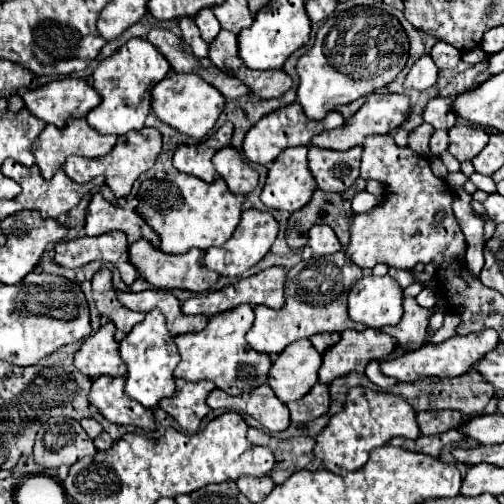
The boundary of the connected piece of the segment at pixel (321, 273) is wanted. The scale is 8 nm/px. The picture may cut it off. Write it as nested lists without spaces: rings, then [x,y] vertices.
[[[345,249],[333,255],[315,257],[315,263],[301,269],[299,273],[289,271],[285,279],[285,307],[269,309],[265,305],[257,305],[255,323],[247,333],[247,343],[259,353],[275,357],[289,343],[317,333],[343,333],[347,329],[365,331],[367,327],[363,323],[355,323],[347,315],[347,293],[361,277],[361,267],[357,267],[353,259],[345,255]]]

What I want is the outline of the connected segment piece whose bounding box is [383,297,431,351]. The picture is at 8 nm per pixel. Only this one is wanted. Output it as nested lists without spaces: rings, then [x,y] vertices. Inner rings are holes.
[[[415,297],[403,299],[403,319],[397,327],[383,329],[387,335],[391,335],[397,341],[397,347],[403,347],[407,351],[415,351],[423,347],[427,339],[427,319],[431,315],[429,309],[423,309],[417,305]]]

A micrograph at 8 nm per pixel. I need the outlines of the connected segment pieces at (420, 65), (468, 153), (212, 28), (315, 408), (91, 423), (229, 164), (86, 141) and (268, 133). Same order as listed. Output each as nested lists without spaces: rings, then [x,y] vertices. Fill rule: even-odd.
[[[423,55],[423,57],[411,67],[411,71],[407,73],[405,89],[423,91],[423,89],[433,87],[435,81],[437,81],[437,65],[433,63],[431,55]]]
[[[453,127],[449,129],[449,153],[459,161],[471,161],[489,141],[481,127]]]
[[[203,9],[195,17],[195,23],[197,23],[197,27],[199,27],[201,37],[205,39],[205,43],[211,43],[217,37],[217,33],[221,31],[221,27],[219,27],[219,23],[217,23],[217,19],[215,19],[215,15],[213,15],[211,9]]]
[[[317,383],[303,399],[287,403],[287,407],[291,411],[291,421],[293,423],[309,423],[309,421],[321,417],[323,413],[327,413],[329,403],[331,403],[329,385]]]
[[[82,419],[80,424],[91,439],[95,439],[103,432],[103,427],[95,419]]]
[[[225,147],[217,151],[217,155],[213,157],[213,165],[215,165],[215,171],[227,183],[231,193],[247,195],[257,187],[257,181],[259,181],[257,171],[247,167],[243,157],[233,147]]]
[[[71,119],[67,127],[57,129],[53,125],[45,125],[45,129],[39,133],[39,137],[35,139],[33,143],[33,155],[35,155],[35,165],[39,167],[41,171],[41,177],[45,181],[49,181],[55,171],[65,165],[65,159],[71,157],[71,155],[79,155],[79,157],[87,157],[87,159],[97,159],[97,157],[103,157],[107,155],[113,145],[115,145],[117,137],[115,135],[97,135],[97,131],[93,131],[85,119]]]
[[[291,103],[285,107],[279,107],[277,111],[261,117],[245,135],[243,139],[243,153],[251,163],[259,163],[269,167],[273,163],[273,159],[287,147],[297,147],[297,145],[309,145],[311,137],[321,133],[321,131],[329,131],[335,127],[341,127],[341,123],[345,123],[343,115],[339,111],[331,111],[323,121],[311,121],[305,117],[303,109],[299,103]]]

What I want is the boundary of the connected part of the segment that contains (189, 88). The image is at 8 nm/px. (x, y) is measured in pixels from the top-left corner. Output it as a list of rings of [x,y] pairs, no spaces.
[[[169,73],[165,79],[161,79],[161,83],[151,89],[151,115],[197,141],[201,141],[213,129],[217,117],[223,111],[223,105],[225,97],[197,75]]]

